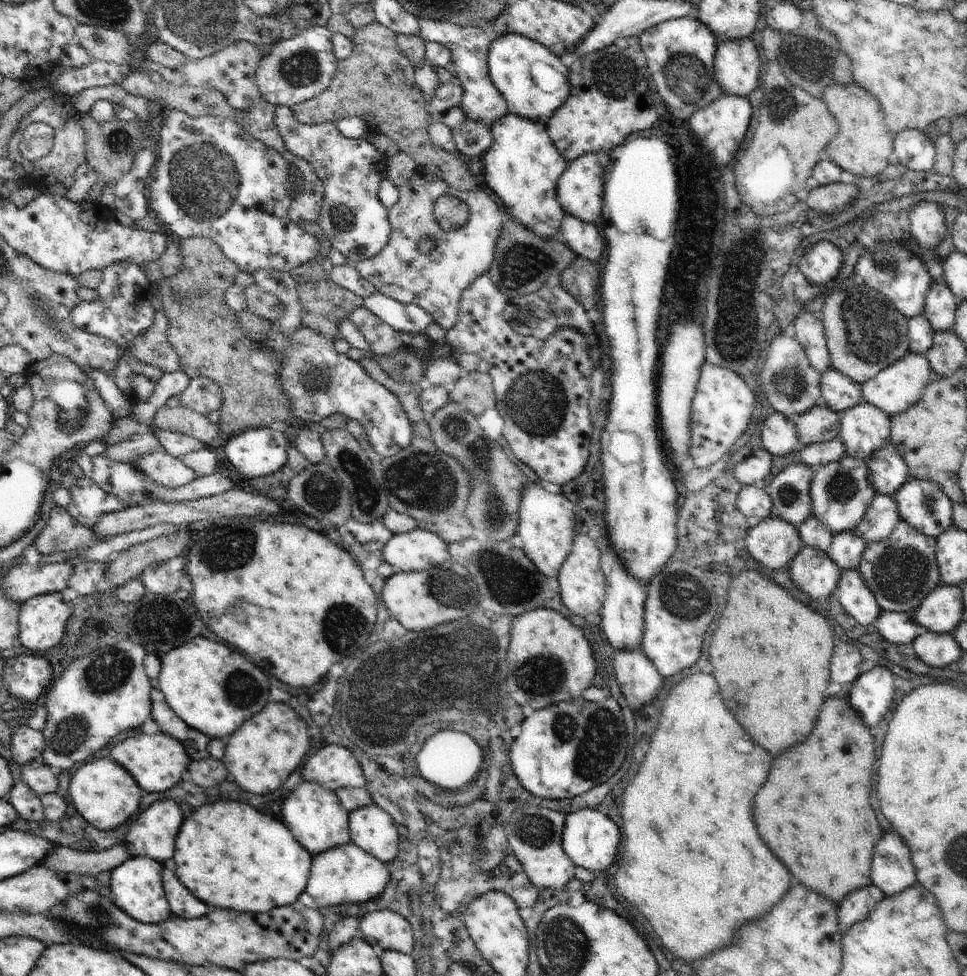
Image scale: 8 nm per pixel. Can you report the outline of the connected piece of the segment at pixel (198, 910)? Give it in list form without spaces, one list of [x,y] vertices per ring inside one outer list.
[[[165,869],[162,873],[163,889],[170,910],[175,917],[195,919],[208,916],[217,908],[198,900],[181,882],[176,872]]]

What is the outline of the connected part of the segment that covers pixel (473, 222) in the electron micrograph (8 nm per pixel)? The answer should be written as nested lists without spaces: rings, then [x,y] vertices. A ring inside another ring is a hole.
[[[418,166],[414,174],[399,188],[399,195],[398,202],[388,211],[391,224],[388,244],[376,256],[359,262],[355,270],[384,296],[405,305],[419,306],[430,314],[434,323],[448,330],[457,322],[462,293],[472,286],[479,276],[487,274],[494,260],[497,238],[500,236],[503,222],[510,216],[504,210],[500,210],[500,206],[494,202],[492,197],[480,188],[473,191],[461,191],[451,187],[440,175],[436,166]],[[444,195],[458,197],[469,206],[468,222],[460,230],[445,233],[439,227],[435,217],[435,202]],[[425,236],[431,237],[435,243],[435,249],[429,253],[420,252],[419,249],[419,243]]]

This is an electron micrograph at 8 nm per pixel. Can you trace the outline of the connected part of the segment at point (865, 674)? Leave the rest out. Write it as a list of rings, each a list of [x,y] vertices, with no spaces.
[[[884,665],[863,670],[848,689],[850,704],[862,714],[862,720],[874,728],[892,706],[896,675]]]

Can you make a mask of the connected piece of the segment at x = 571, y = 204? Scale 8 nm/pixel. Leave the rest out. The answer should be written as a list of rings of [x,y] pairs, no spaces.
[[[596,153],[579,156],[567,163],[566,170],[557,182],[556,198],[566,215],[579,218],[582,222],[594,224],[602,214],[603,194],[606,178],[606,158]]]

